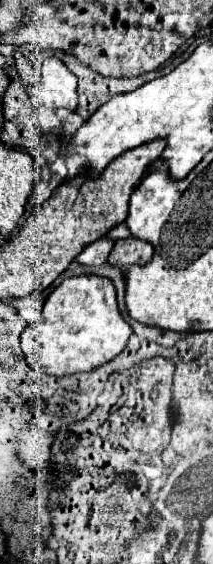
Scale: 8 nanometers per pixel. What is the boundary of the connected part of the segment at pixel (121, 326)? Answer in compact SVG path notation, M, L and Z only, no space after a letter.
M77 275L63 279L47 297L41 321L29 323L21 333L21 349L27 363L49 375L69 375L95 369L119 355L131 335L129 323L121 317L115 299L115 285L107 277Z

